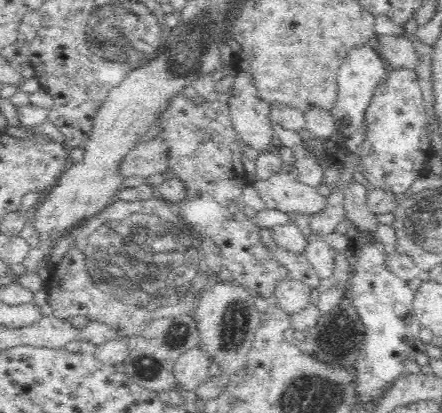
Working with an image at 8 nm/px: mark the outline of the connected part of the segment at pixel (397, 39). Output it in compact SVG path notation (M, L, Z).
M376 33L377 54L383 59L388 69L409 66L412 68L419 65L418 56L409 40L401 33L395 35L383 35Z

